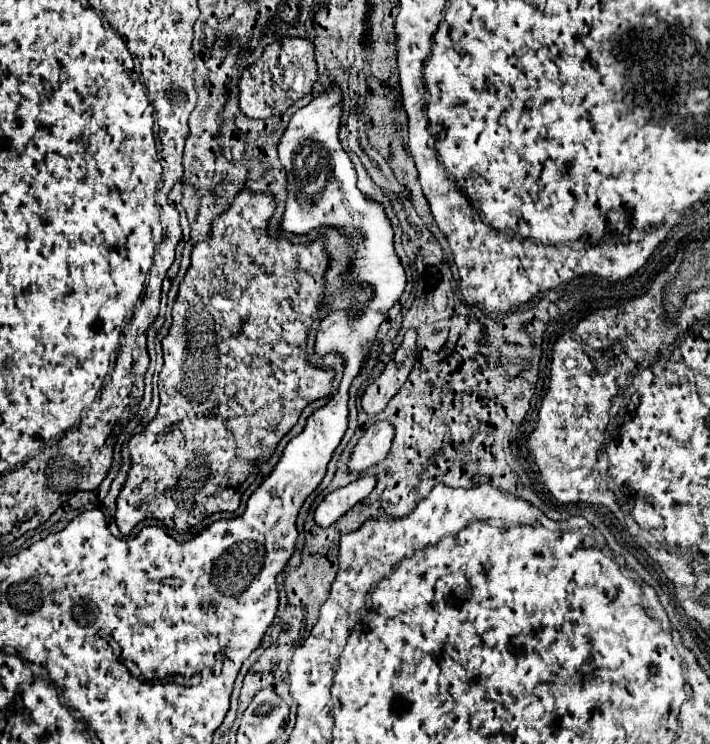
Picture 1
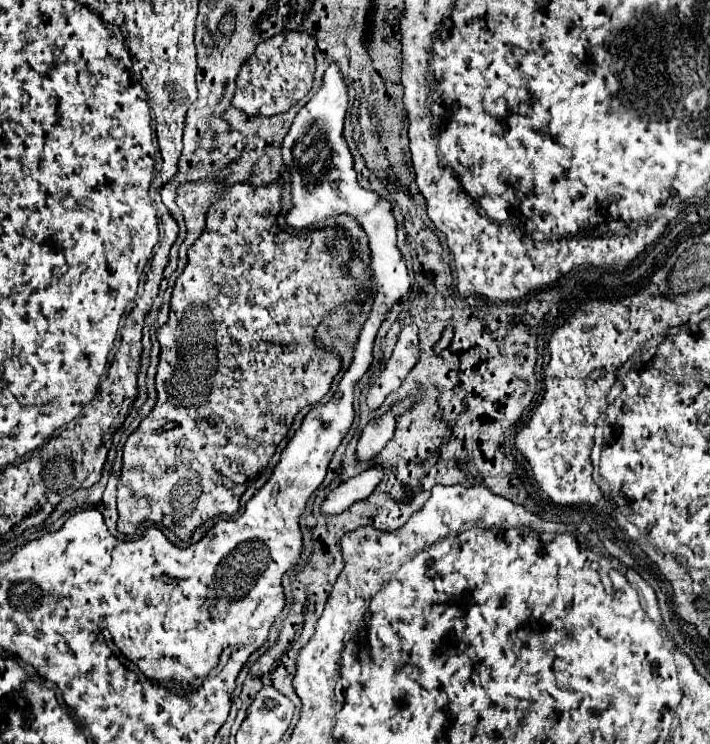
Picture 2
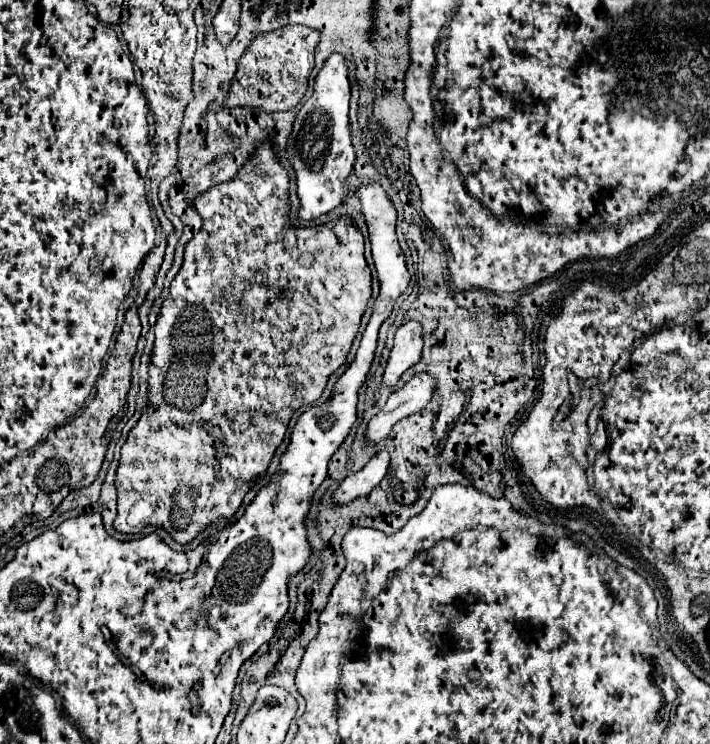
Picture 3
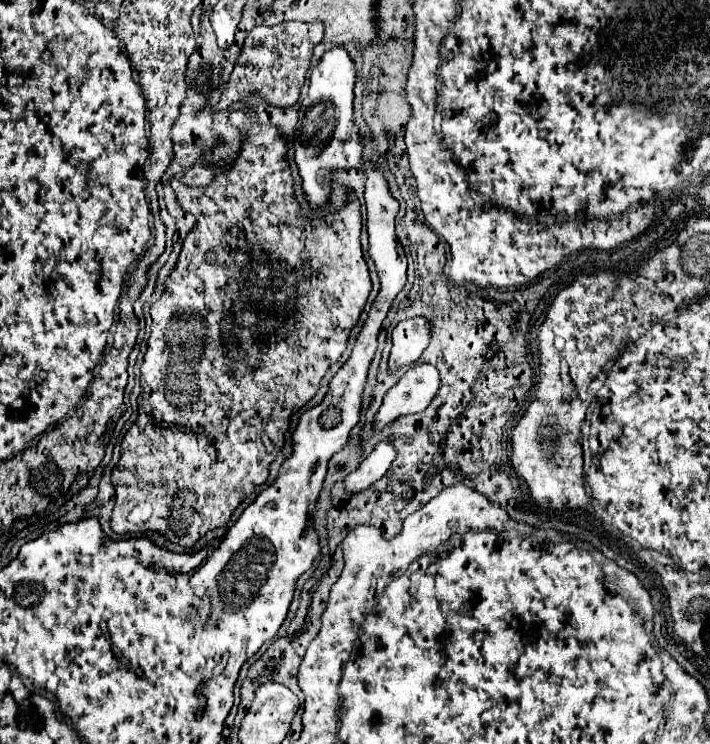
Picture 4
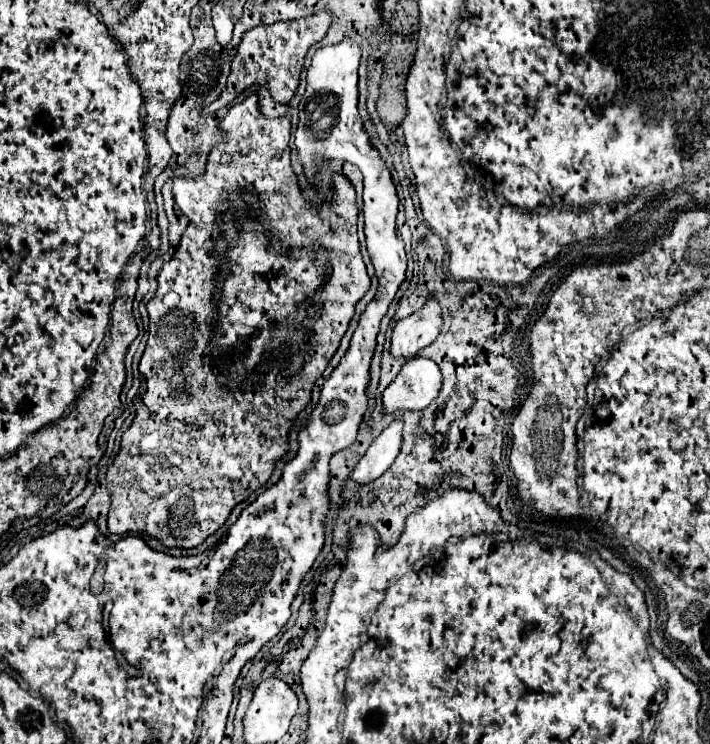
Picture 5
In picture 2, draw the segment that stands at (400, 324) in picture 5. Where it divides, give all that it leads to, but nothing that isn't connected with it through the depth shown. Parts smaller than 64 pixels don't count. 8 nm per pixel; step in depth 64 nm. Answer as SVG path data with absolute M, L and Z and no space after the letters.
M408 324L400 330L398 342L394 346L390 360L386 362L386 368L382 370L382 374L378 376L378 380L374 382L374 386L368 392L366 402L368 402L370 410L376 410L384 402L384 398L402 384L406 374L418 362L418 354L420 354L418 350L420 350L420 346L418 346L418 326Z

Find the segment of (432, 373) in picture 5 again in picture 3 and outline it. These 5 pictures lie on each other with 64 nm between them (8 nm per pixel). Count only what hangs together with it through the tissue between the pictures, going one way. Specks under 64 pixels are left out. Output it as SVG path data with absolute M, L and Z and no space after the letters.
M416 372L402 388L394 390L386 402L386 406L368 422L366 438L368 444L378 444L386 438L392 426L410 416L420 412L432 398L436 388L436 378L428 372Z

